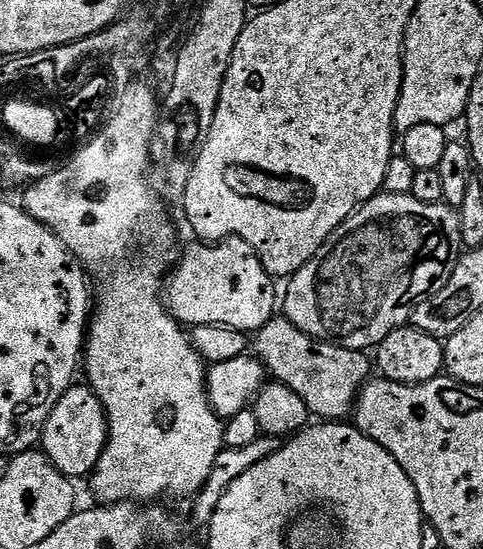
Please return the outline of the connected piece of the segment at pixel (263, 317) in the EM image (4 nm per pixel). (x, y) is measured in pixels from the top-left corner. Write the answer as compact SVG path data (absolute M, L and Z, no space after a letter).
M229 237L226 241L214 243L194 243L183 253L183 258L174 262L169 276L165 281L165 304L167 310L179 320L184 327L197 325L220 325L233 327L242 333L254 335L258 333L265 323L277 313L277 293L275 297L276 282L265 271L261 259L239 237Z

